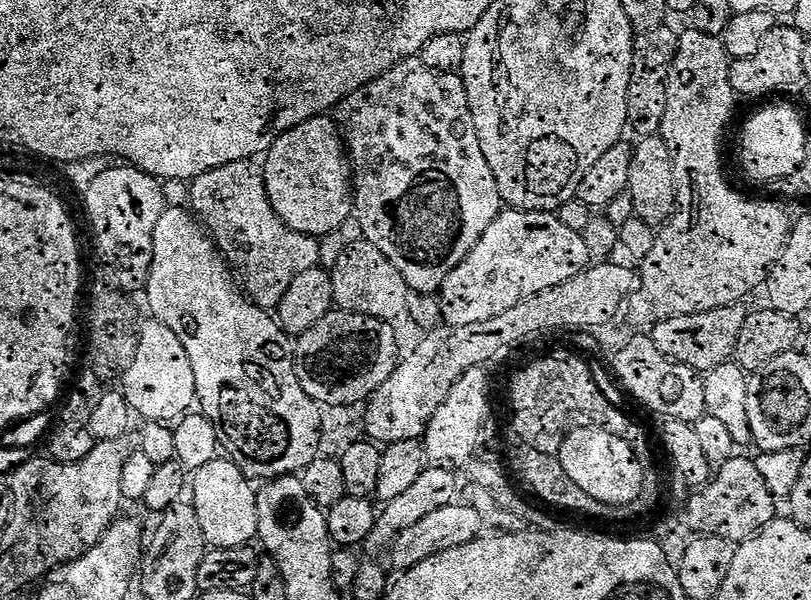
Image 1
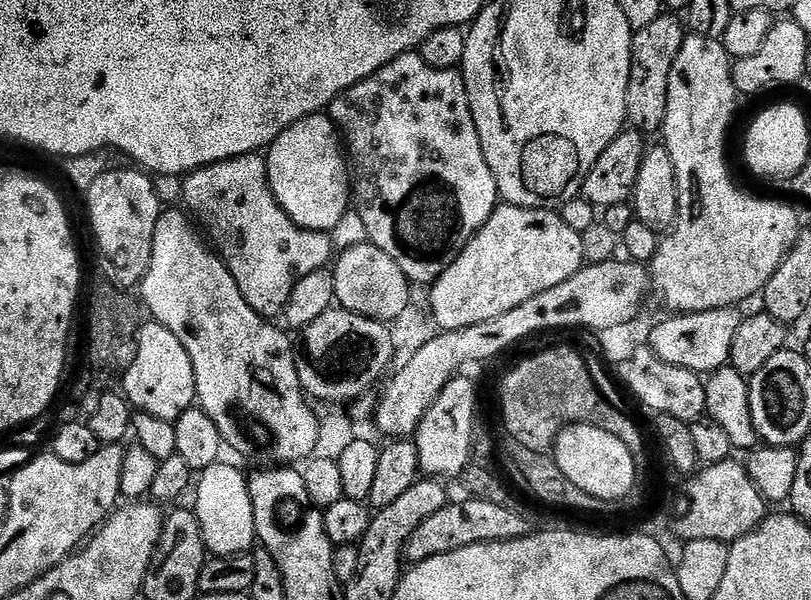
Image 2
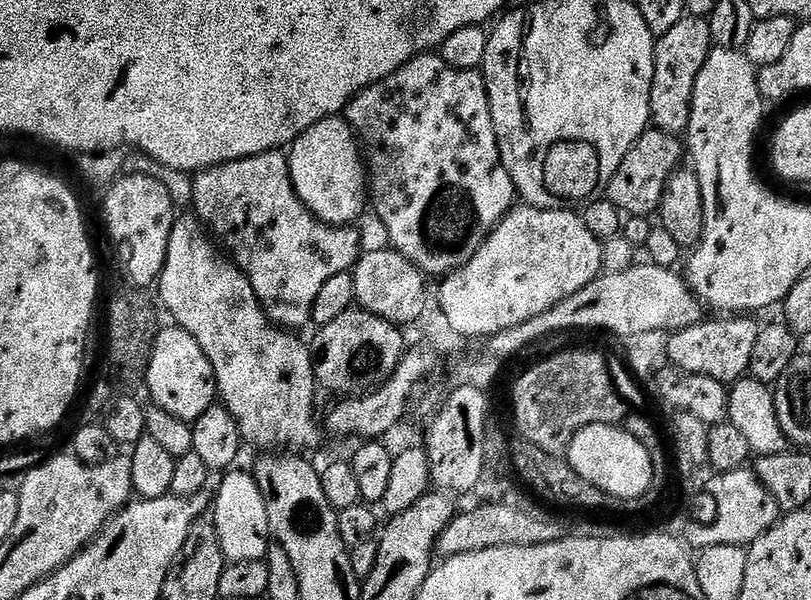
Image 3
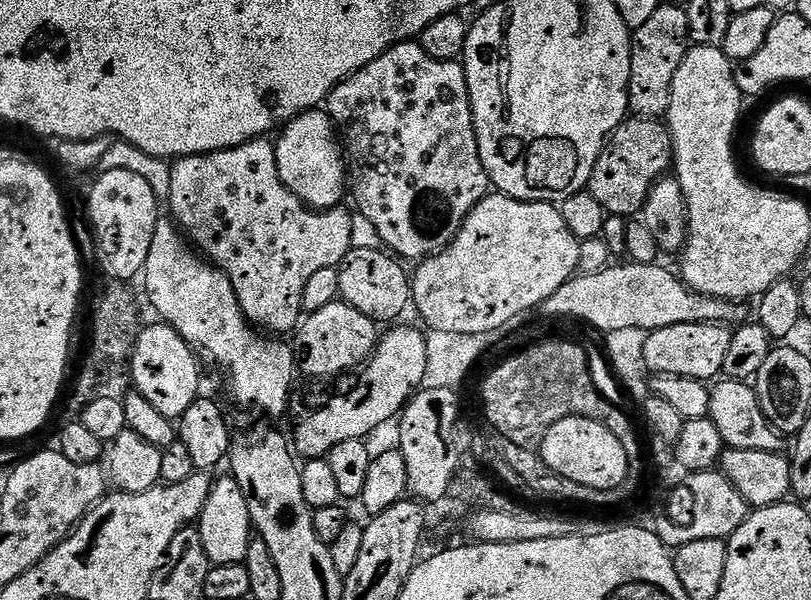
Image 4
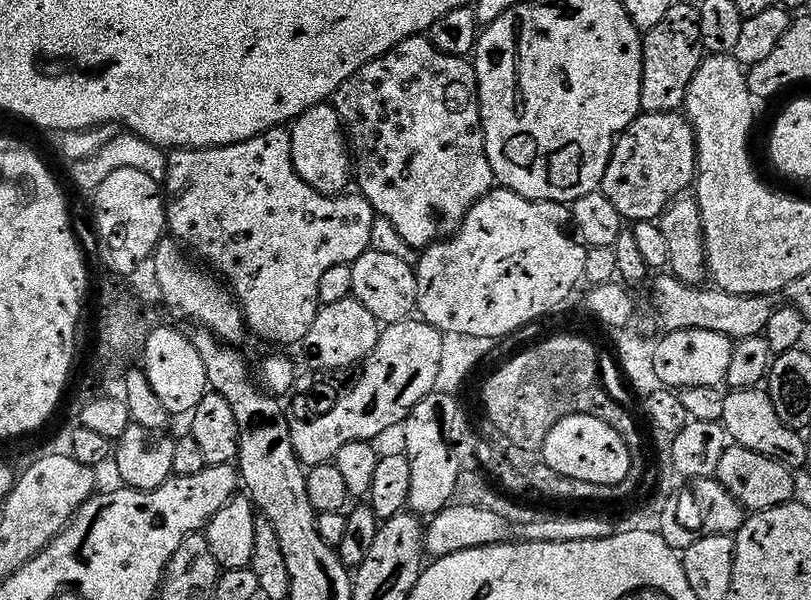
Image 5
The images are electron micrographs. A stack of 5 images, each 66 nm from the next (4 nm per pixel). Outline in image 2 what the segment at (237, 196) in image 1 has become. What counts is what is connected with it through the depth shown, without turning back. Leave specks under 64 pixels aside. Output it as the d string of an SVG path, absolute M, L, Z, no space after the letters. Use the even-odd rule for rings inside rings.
M263 155L235 156L233 160L209 164L191 173L184 182L187 207L201 221L204 219L212 224L214 231L220 232L233 216L237 226L244 231L244 260L252 264L253 292L250 296L257 312L279 313L287 305L301 277L329 267L333 259L333 237L326 232L301 228L284 212L268 180L268 162Z

